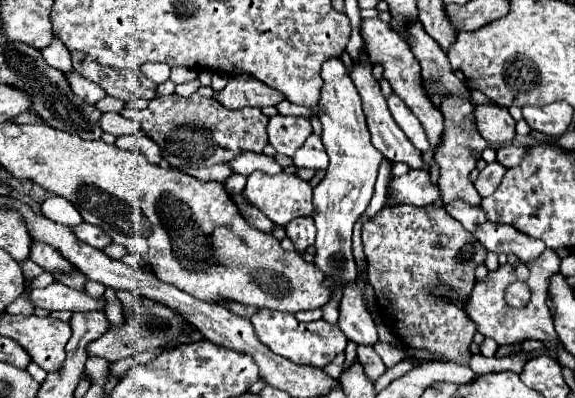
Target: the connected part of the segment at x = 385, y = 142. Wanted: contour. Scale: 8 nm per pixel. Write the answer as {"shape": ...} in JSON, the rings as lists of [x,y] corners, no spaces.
{"shape":[[[363,43],[361,57],[357,61],[353,61],[353,67],[351,67],[349,75],[351,75],[351,79],[353,79],[353,83],[355,83],[357,91],[359,91],[359,95],[363,99],[363,111],[365,111],[365,117],[367,117],[367,125],[369,125],[369,131],[371,131],[375,149],[379,149],[383,153],[383,157],[389,159],[389,161],[401,161],[401,163],[405,163],[411,169],[427,169],[425,163],[423,163],[423,159],[421,159],[421,151],[415,149],[407,141],[407,137],[403,135],[403,131],[395,125],[395,121],[393,121],[393,117],[389,113],[387,101],[385,101],[385,97],[381,93],[381,87],[379,87],[377,79],[373,79],[373,75],[371,75],[371,67],[373,67],[373,63],[371,63],[371,59],[367,59],[365,43]]]}

